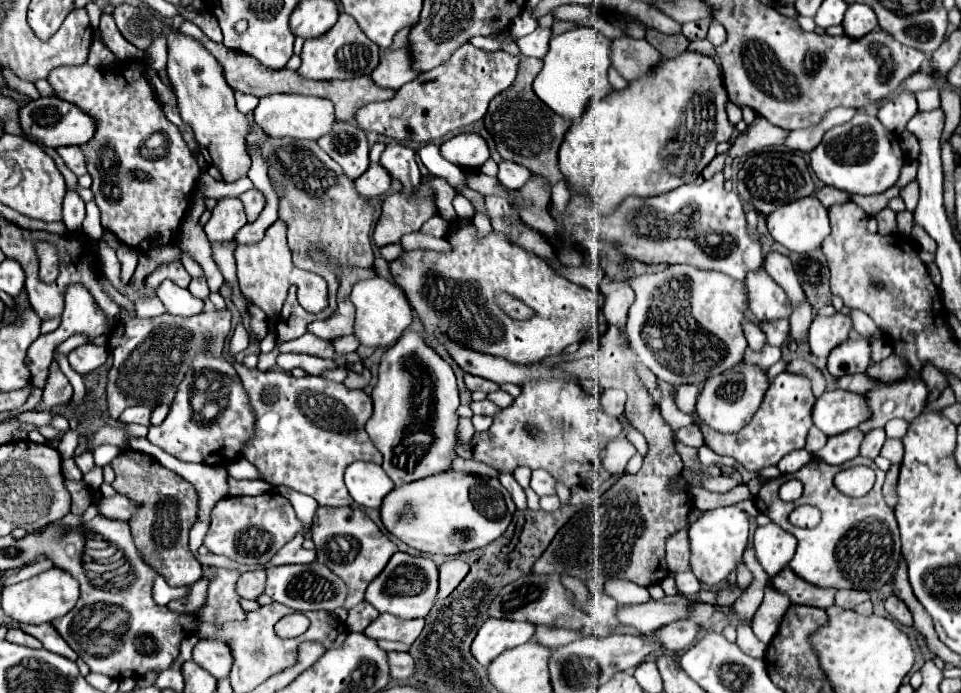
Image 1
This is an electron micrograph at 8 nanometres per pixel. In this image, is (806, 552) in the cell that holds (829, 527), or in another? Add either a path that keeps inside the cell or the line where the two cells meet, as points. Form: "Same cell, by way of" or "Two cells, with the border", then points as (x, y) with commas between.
Same cell, by way of (823, 540)

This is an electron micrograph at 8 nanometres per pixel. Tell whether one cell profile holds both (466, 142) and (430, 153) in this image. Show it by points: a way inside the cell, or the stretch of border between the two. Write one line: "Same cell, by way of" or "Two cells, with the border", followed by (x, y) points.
Two cells, with the border (440, 146), (442, 156), (446, 158), (446, 160), (449, 160), (452, 164), (456, 164), (456, 166), (459, 166), (460, 168), (463, 168), (465, 170)

